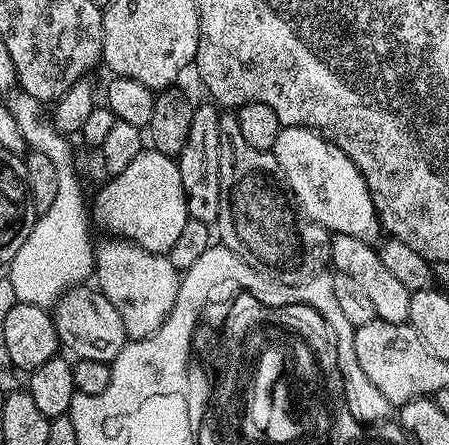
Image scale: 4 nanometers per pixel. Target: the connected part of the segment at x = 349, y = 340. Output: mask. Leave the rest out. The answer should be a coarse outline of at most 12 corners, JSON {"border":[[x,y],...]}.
{"border":[[332,274],[288,285],[282,304],[308,305],[337,339],[344,399],[359,423],[386,422],[393,403],[369,383]]}

